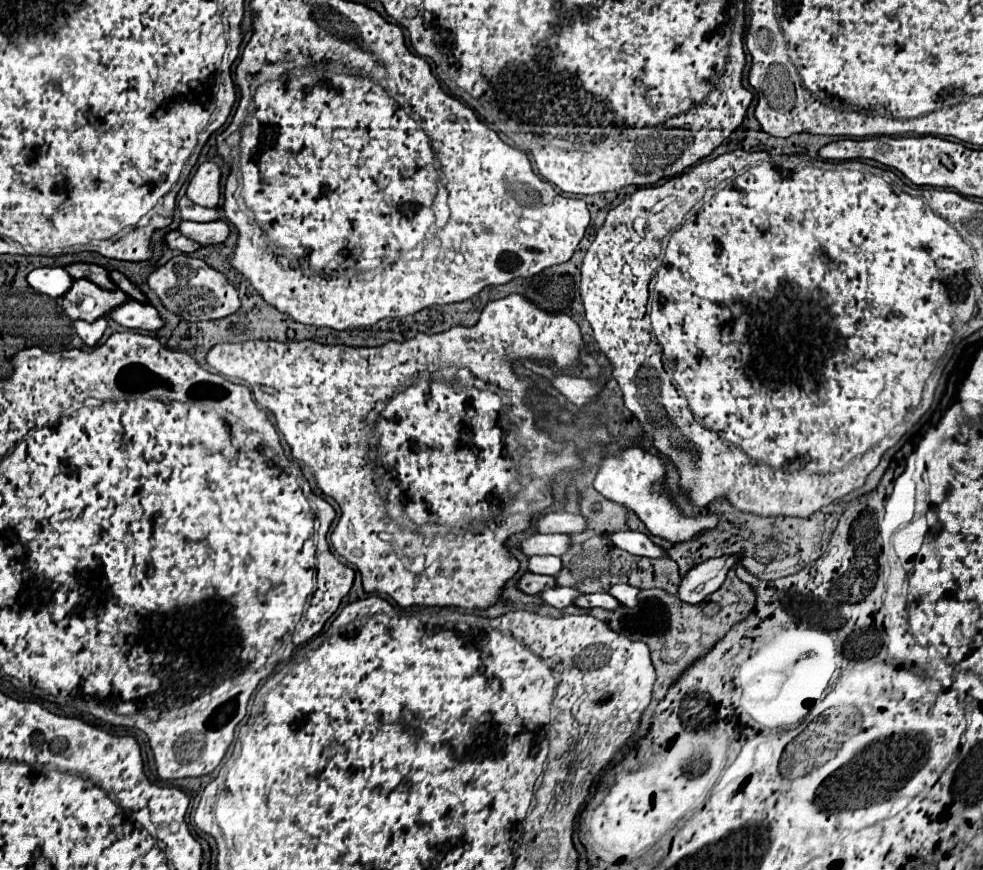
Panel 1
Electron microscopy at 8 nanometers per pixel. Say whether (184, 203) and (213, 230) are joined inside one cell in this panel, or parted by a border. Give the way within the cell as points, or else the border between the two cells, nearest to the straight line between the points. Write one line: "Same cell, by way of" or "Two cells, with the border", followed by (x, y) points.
Two cells, with the border (183, 220), (208, 222), (218, 220), (221, 217)

